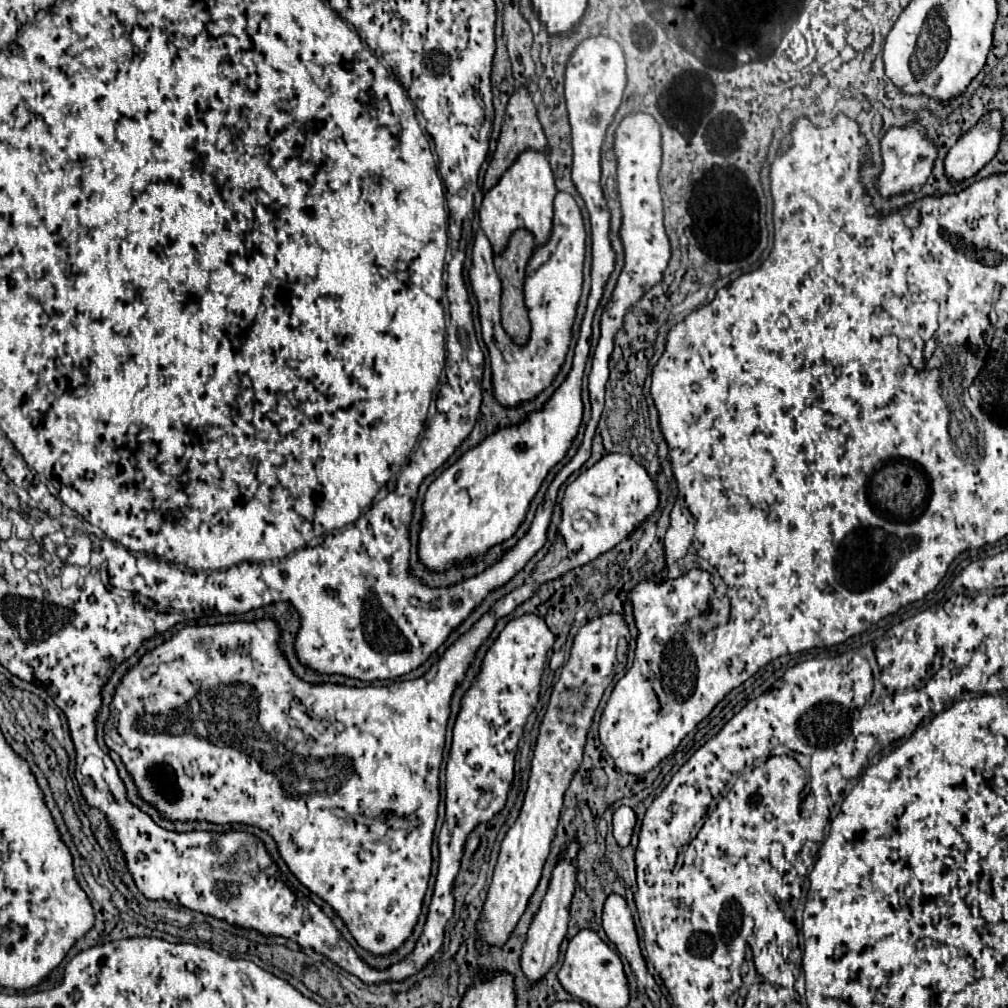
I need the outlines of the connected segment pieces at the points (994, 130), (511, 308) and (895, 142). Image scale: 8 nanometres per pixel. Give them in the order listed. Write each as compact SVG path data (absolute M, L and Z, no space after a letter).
M1001 113L985 115L969 133L965 133L945 157L945 177L957 185L977 175L997 153L1001 139Z
M519 229L513 233L507 249L501 253L501 255L495 255L495 269L497 269L497 275L503 283L503 297L501 297L501 323L503 323L503 329L507 331L507 335L513 339L513 343L517 345L527 345L527 339L529 339L529 317L527 317L527 307L525 307L525 301L523 301L523 281L525 281L525 267L527 267L527 261L531 259L535 251L535 239L529 231L525 229Z
M907 125L907 127L891 127L883 139L881 139L881 159L883 159L883 171L879 173L875 187L877 193L885 199L905 195L907 191L913 191L917 187L923 187L927 177L931 175L933 161L937 157L935 147L923 137L923 131L919 125Z

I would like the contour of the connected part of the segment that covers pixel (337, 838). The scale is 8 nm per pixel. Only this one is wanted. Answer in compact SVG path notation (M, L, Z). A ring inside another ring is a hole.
M625 453L605 455L567 485L557 537L525 585L497 601L469 633L445 651L427 675L415 681L395 681L387 687L341 687L329 683L313 687L293 677L277 645L279 627L271 619L185 627L163 641L163 645L147 651L137 665L123 673L113 693L103 741L121 757L127 773L133 777L137 795L155 807L163 819L171 823L207 821L215 825L243 823L261 827L277 843L289 871L311 893L333 907L357 945L371 955L389 955L413 935L423 907L433 861L431 846L439 805L439 767L451 715L451 697L465 679L475 653L501 617L531 599L543 583L591 563L625 541L653 515L657 505L657 483L641 463ZM581 509L595 513L597 527L589 527L587 531L573 529L571 517ZM321 715L333 717L323 721ZM187 725L195 727L195 735L185 731Z

